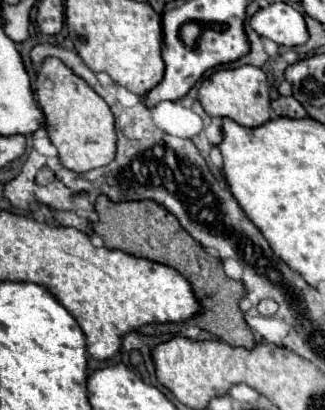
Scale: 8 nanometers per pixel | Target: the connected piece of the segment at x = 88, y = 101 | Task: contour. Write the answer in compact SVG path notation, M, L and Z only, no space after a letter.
M48 57L36 75L36 99L48 121L48 137L60 153L60 163L76 173L108 165L116 157L114 115L106 101L60 59Z

